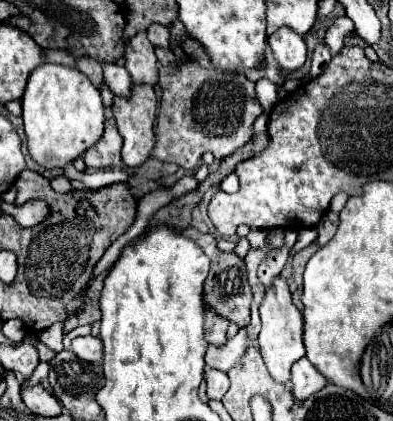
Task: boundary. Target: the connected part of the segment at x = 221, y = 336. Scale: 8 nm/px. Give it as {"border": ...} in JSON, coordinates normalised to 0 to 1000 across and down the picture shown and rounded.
{"border":[[[522,729],[522,772],[527,772],[527,810],[542,819],[567,819],[573,815],[573,786],[583,762],[562,758],[562,748],[547,748],[537,729]]]}

